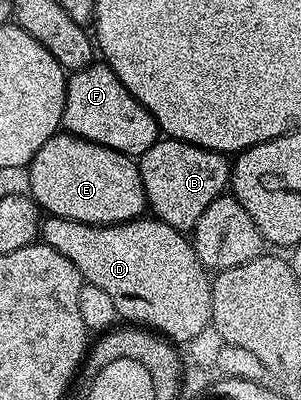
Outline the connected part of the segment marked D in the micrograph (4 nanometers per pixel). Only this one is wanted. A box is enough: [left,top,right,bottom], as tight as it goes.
[39,215,213,340]

